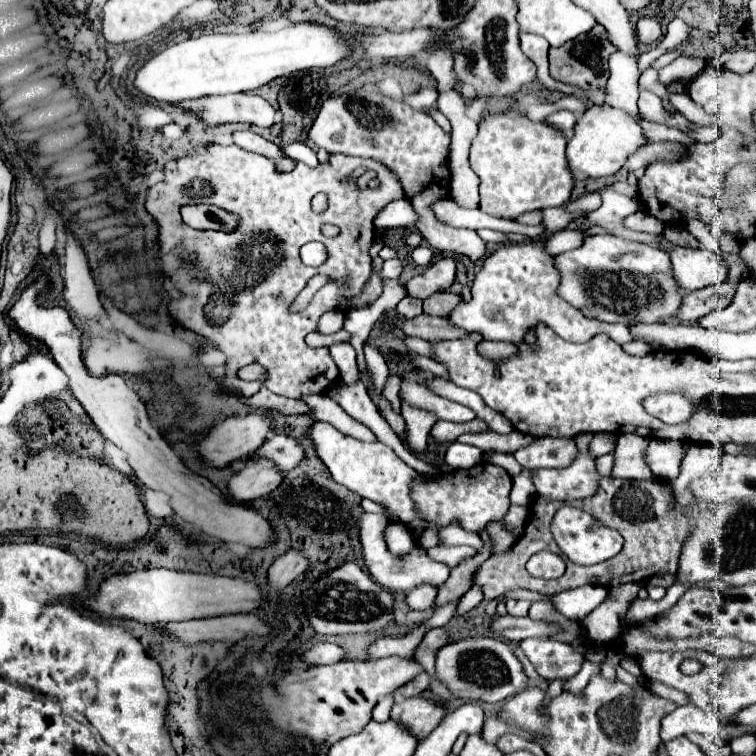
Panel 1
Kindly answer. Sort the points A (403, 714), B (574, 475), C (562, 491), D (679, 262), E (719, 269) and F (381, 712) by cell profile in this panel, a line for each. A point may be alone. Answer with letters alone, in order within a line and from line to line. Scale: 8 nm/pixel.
A
B C
D E
F

